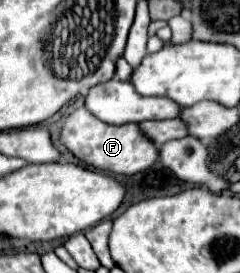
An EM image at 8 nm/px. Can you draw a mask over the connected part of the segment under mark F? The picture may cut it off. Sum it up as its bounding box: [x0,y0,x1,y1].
[61,109,157,175]

